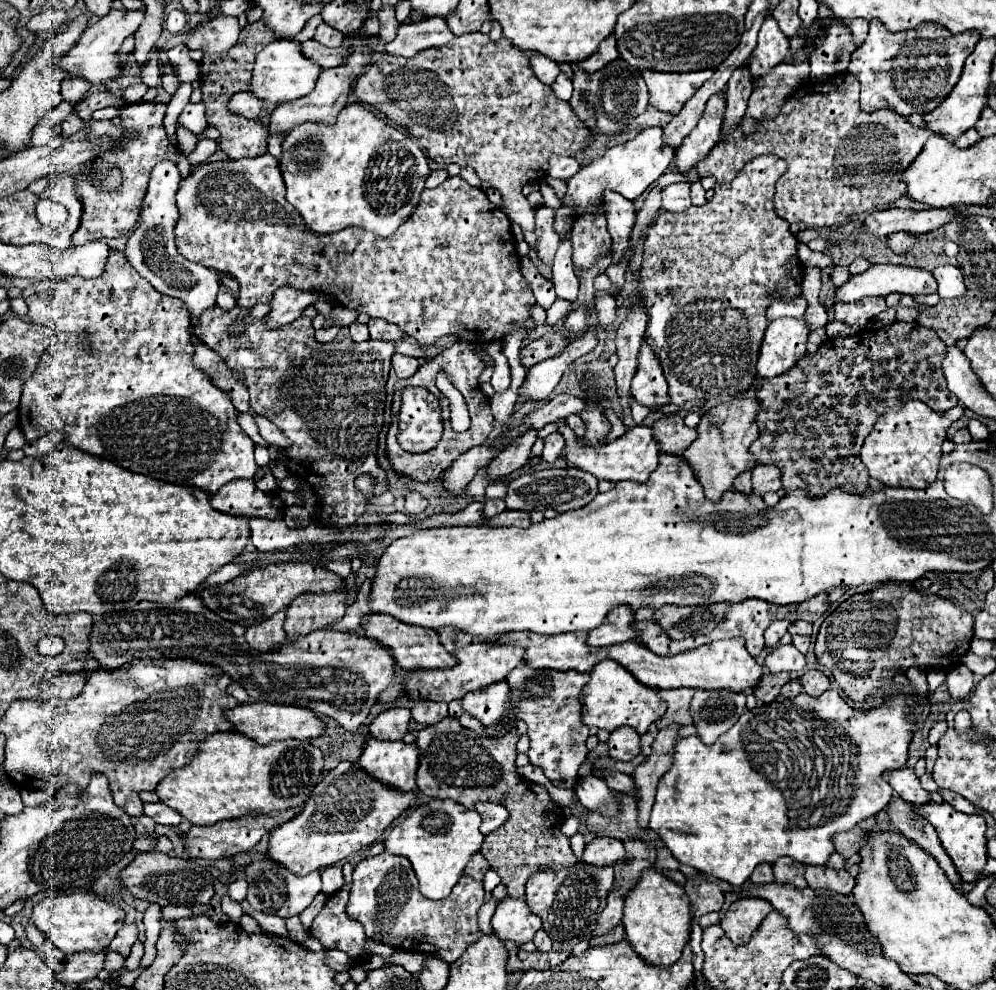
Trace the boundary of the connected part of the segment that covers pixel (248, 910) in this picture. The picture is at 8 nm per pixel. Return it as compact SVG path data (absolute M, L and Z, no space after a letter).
M243 900L241 904L243 904L245 914L251 914L251 916L261 924L261 928L263 928L265 932L269 932L269 934L273 934L273 936L287 936L287 934L289 934L287 928L285 928L285 920L283 920L283 918L257 912L257 910L253 910L253 908L247 904L247 900Z

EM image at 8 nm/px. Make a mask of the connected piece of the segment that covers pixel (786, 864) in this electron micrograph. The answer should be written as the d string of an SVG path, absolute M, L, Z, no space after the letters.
M789 856L779 858L779 860L773 864L773 872L775 872L775 882L791 884L791 886L795 886L795 888L807 888L807 882L805 882L805 878L803 878L805 866L803 866L801 862L795 862L795 860L789 858Z

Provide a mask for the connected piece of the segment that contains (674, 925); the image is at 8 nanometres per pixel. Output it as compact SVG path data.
M647 870L643 878L639 878L639 886L631 890L625 898L623 910L623 926L627 940L643 958L657 966L671 966L675 958L681 956L683 946L689 942L689 924L691 910L685 888L665 876L661 870Z

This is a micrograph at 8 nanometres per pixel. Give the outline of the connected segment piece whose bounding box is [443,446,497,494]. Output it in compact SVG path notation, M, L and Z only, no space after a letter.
M475 446L471 450L467 450L465 454L461 454L451 468L447 468L445 478L443 478L443 486L447 490L451 490L453 494L461 494L465 490L465 486L473 480L473 476L477 474L479 468L487 466L489 460L495 458L495 450L491 450L491 446Z

